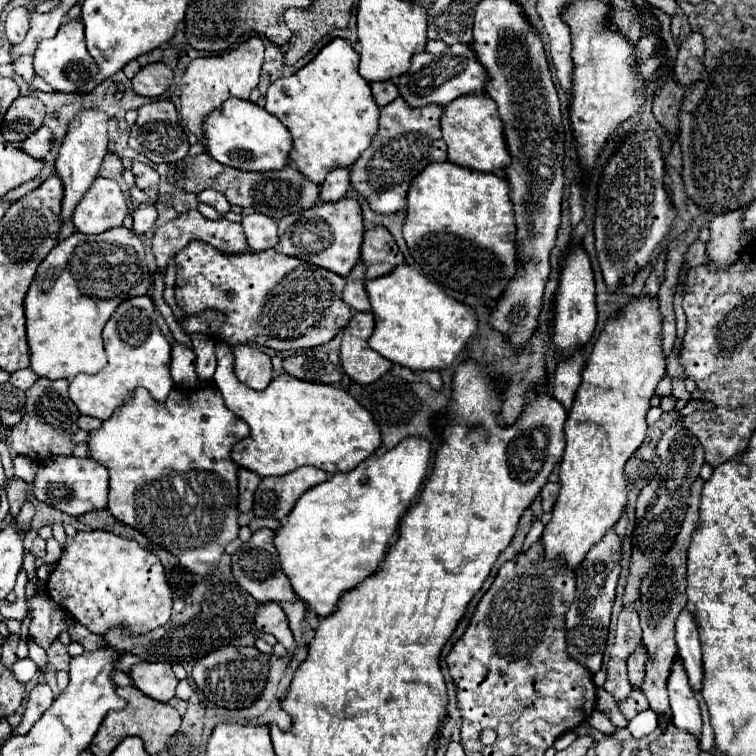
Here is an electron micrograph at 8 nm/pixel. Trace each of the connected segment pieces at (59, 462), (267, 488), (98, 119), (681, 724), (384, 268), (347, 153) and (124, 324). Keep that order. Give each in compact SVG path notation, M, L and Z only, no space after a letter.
M55 457L47 459L47 463L39 465L35 483L33 483L35 497L67 515L79 517L83 513L105 509L107 507L107 493L109 493L109 471L101 463L91 457Z
M299 467L283 477L263 477L255 491L253 513L285 521L297 499L311 487L329 479L329 473L317 467Z
M83 111L77 115L77 119L71 121L69 131L63 139L55 171L59 179L63 181L63 205L61 205L61 223L71 221L73 211L77 203L83 199L91 183L95 181L99 167L103 163L103 157L107 153L107 115L103 111Z
M679 659L673 661L667 689L669 689L669 703L671 703L675 727L689 731L691 735L695 735L695 739L701 739L701 729L703 729L701 707L699 701L693 697L687 673Z
M375 225L365 233L361 259L367 263L367 279L389 275L395 271L395 267L405 263L393 235L381 225Z
M337 37L297 73L277 79L267 89L265 109L291 131L295 143L291 161L313 183L321 185L331 169L351 167L377 133L379 107L357 65L357 51L349 41Z
M133 297L123 301L111 315L103 329L103 341L107 351L107 365L97 375L79 373L69 385L69 397L81 411L81 415L97 417L101 421L109 419L111 413L123 405L137 387L147 387L147 391L157 401L165 401L173 389L171 379L171 345L157 327L157 315L153 301L143 297Z

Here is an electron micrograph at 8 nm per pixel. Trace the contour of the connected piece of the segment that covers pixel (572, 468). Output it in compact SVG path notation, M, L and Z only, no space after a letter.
M633 299L627 303L625 311L609 319L603 333L599 335L589 363L583 371L583 381L577 389L573 407L565 421L565 437L567 447L559 469L559 483L561 491L557 495L553 517L545 525L541 543L543 543L543 559L563 557L567 567L575 571L579 563L587 557L591 547L603 539L607 531L615 527L621 519L627 503L627 483L623 479L623 467L627 459L641 447L647 423L645 415L649 411L649 401L655 393L657 383L665 375L665 359L661 355L661 315L657 299Z

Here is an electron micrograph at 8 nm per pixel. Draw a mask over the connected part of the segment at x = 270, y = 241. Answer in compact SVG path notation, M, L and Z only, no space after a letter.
M263 213L245 215L241 225L245 229L247 243L249 243L249 247L253 251L271 249L279 241L279 237L277 237L277 221L267 217L267 215L263 215Z

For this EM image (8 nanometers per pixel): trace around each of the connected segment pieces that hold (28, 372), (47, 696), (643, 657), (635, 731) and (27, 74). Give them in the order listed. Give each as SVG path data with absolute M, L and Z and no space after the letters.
M27 367L27 369L19 369L19 371L15 371L15 373L11 373L11 379L9 379L17 389L21 389L21 391L27 391L35 381L37 381L37 373L31 369L31 367Z
M47 683L33 687L31 693L29 693L29 701L27 701L27 707L25 707L23 721L17 729L13 729L13 735L15 733L17 735L27 733L33 727L33 723L51 707L51 703L53 703L53 693L51 693L51 687Z
M637 647L635 653L629 655L627 659L627 667L629 667L629 681L631 685L639 687L641 689L641 681L643 681L643 667L645 667L645 661L647 661L647 651L645 647Z
M643 709L639 711L627 725L627 729L631 731L633 737L645 737L649 735L651 731L657 729L657 713L653 709Z
M25 55L23 59L17 59L13 63L13 67L15 67L17 75L21 75L25 81L31 81L33 75L35 75L35 71L33 71L33 57L31 55Z

